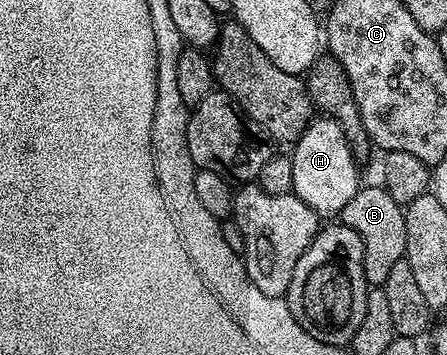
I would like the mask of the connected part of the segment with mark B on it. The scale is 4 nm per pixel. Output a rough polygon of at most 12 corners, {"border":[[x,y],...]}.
{"border":[[384,186],[358,188],[340,223],[363,242],[365,283],[405,258],[405,209]]}

